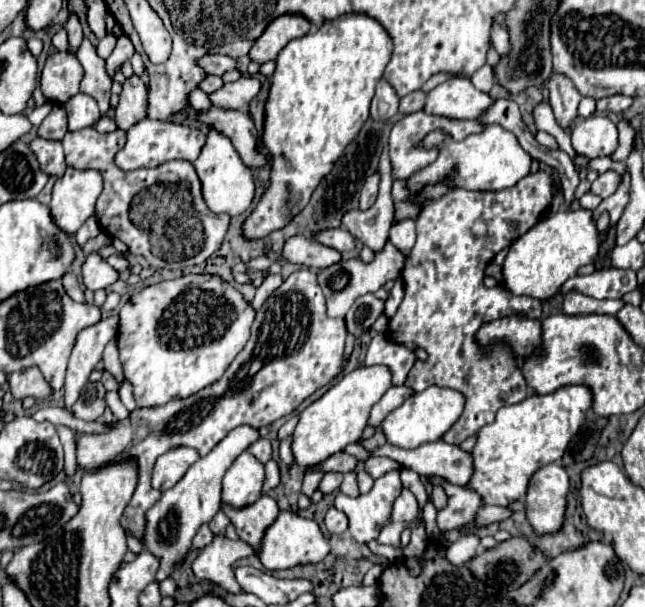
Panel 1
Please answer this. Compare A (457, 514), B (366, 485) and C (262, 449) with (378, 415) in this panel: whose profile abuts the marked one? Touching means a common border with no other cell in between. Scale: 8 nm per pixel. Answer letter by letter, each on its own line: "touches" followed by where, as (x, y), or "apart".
A: apart
B: apart
C: apart

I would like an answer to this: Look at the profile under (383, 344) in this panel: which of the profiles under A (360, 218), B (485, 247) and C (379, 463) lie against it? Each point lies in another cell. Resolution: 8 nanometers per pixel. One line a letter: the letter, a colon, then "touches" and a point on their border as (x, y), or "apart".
A: apart
B: touches (398, 344)
C: apart

